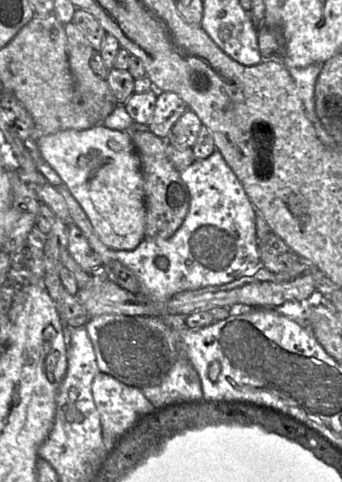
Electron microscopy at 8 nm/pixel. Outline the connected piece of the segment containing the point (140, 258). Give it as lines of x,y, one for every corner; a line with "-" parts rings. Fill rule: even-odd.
219,151
209,157
195,161
179,172
190,193
189,211
178,230
168,239
143,238
133,250
111,250
110,258
130,269
140,283
140,294
144,298
163,304
174,295
211,286
221,286
242,276
247,276
260,266
258,240
256,238
255,208
243,186
225,162
-
158,257
168,259
168,267
161,270
155,265

